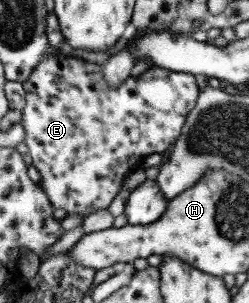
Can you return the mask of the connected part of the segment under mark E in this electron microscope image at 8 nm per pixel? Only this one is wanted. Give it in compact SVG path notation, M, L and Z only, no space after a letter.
M51 47L50 50L52 50L52 53L49 53L44 59L41 59L40 63L32 70L28 78L20 82L24 89L24 105L20 110L20 124L24 130L23 144L27 148L27 154L31 156L33 168L36 168L39 172L40 181L37 185L46 194L52 208L55 210L61 208L61 210L65 210L67 215L84 214L86 217L91 212L99 210L99 208L107 208L109 202L115 198L115 195L120 190L124 179L130 172L133 172L133 169L140 167L140 162L145 156L148 154L162 154L162 152L165 152L169 148L169 144L175 142L185 123L187 113L195 106L199 88L195 83L193 74L173 72L165 69L159 70L156 66L149 67L136 77L127 77L122 83L119 83L119 86L108 87L105 85L102 75L102 65L85 61L80 57L74 57L74 55L65 56L65 50L56 49L55 47Z

